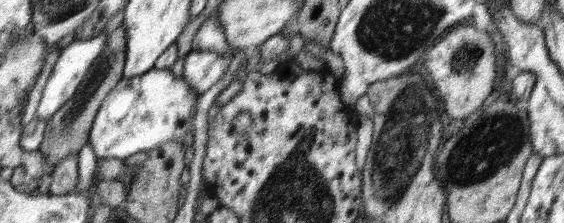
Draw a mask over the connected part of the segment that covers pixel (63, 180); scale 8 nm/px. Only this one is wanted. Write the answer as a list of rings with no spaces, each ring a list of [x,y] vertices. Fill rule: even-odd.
[[[76,152],[69,154],[53,168],[53,175],[42,187],[49,195],[72,193],[78,185],[78,161]]]

